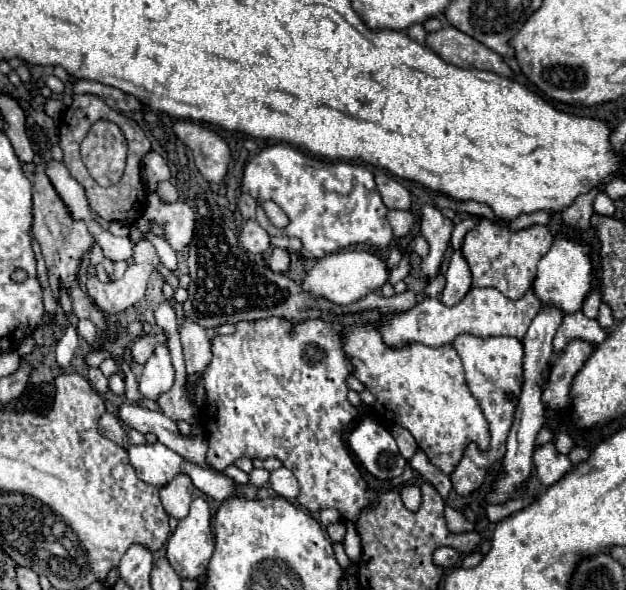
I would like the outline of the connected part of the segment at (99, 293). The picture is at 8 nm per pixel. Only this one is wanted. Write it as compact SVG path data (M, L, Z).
M138 241L134 245L134 265L126 269L124 277L112 283L102 283L92 277L86 281L86 293L104 313L120 315L144 297L148 277L158 263L160 259L154 247L148 241Z

